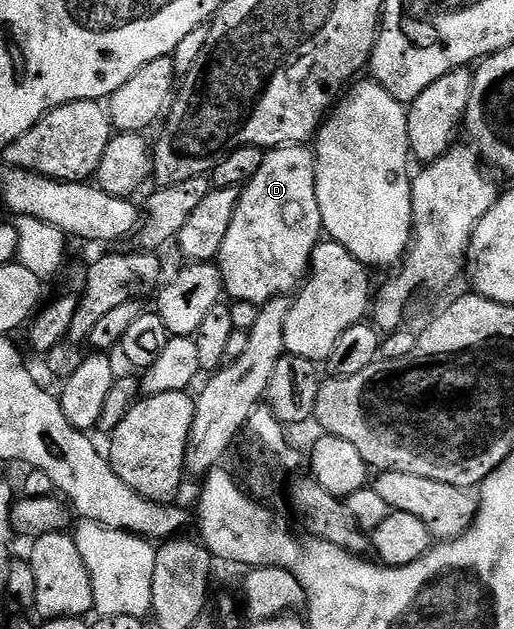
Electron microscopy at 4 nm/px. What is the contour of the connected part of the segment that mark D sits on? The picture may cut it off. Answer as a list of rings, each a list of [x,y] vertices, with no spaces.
[[[283,145],[281,149],[269,150],[263,156],[256,175],[252,175],[239,194],[228,235],[224,235],[224,247],[216,258],[216,264],[222,270],[225,296],[261,307],[265,301],[289,294],[289,289],[293,290],[307,276],[314,248],[323,237],[320,203],[316,199],[313,148],[306,145]]]

